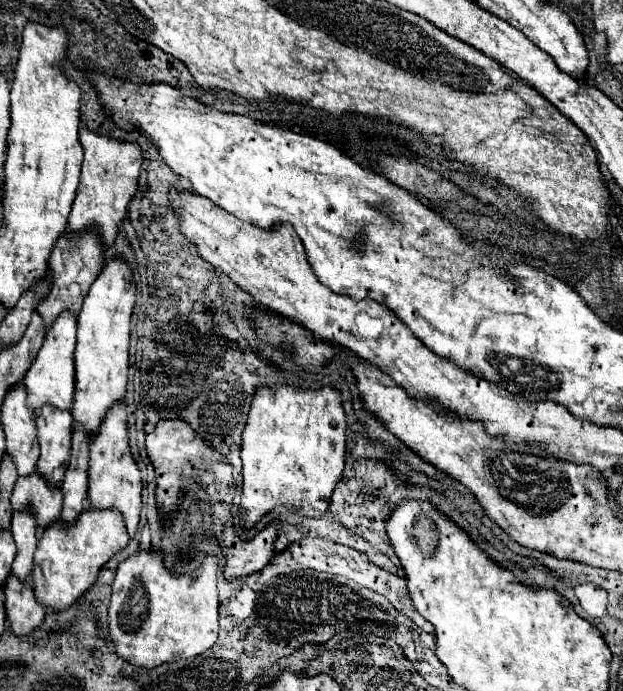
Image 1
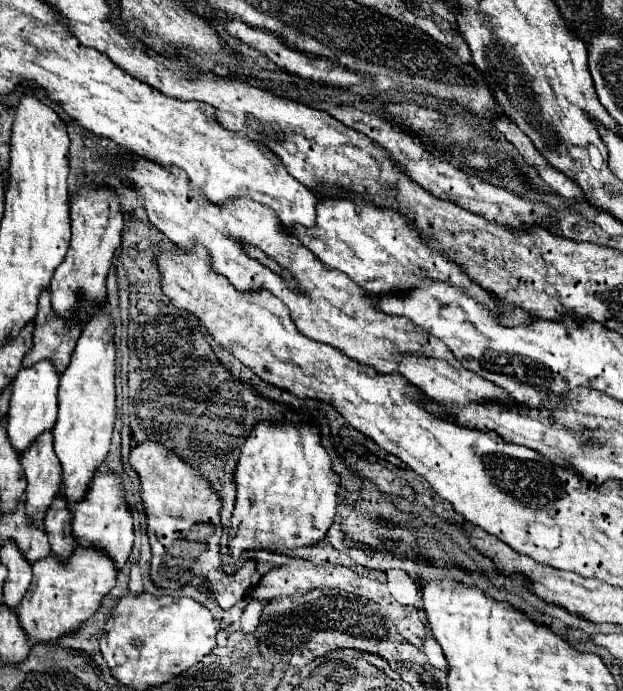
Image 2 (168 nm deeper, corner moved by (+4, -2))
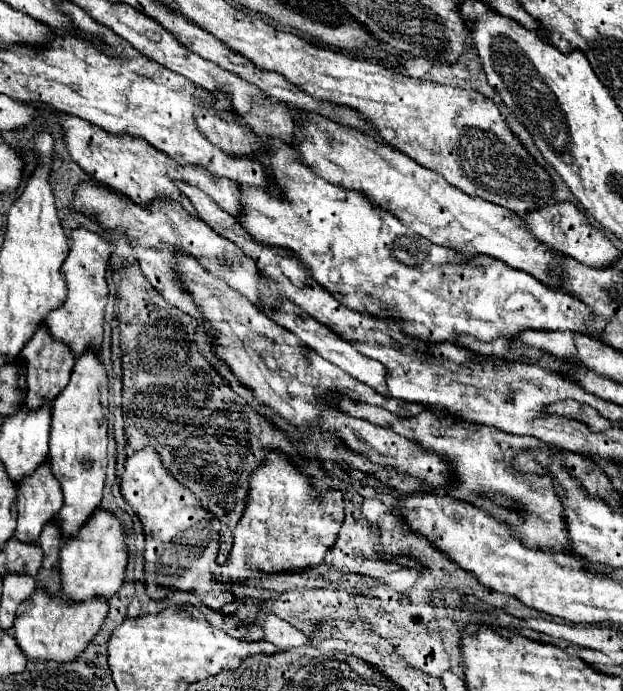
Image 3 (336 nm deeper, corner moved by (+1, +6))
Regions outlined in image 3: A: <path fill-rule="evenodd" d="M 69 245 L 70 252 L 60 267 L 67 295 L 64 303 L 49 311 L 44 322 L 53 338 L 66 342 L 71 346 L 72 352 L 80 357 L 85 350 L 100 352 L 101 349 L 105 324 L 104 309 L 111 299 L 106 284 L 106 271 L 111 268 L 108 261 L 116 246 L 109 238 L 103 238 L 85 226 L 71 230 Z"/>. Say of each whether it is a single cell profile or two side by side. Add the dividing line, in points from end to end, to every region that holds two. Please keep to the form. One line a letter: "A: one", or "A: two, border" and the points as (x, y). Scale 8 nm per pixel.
A: one

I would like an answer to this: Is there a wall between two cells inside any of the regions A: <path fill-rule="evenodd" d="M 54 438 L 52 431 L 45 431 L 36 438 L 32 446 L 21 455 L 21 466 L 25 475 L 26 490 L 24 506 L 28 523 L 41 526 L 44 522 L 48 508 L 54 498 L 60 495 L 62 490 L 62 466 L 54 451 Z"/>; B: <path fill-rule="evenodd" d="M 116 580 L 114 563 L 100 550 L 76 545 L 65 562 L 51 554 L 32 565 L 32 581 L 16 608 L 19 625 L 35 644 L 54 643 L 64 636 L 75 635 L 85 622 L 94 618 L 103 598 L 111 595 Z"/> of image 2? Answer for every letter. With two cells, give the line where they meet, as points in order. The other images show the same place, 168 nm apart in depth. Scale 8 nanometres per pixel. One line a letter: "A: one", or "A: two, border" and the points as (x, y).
A: one
B: one

